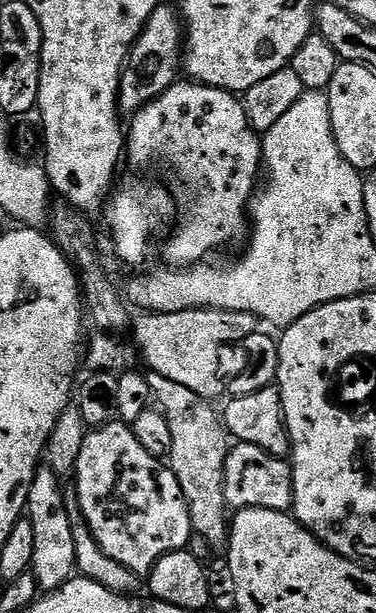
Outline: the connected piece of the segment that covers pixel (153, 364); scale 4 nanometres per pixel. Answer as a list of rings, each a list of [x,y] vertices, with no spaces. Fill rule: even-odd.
[[[189,309],[175,313],[150,313],[142,315],[134,325],[134,341],[146,360],[147,370],[159,373],[161,377],[196,391],[204,400],[214,403],[224,393],[224,377],[218,372],[222,365],[218,356],[225,345],[245,342],[248,335],[259,332],[259,318],[244,311],[223,309]]]

